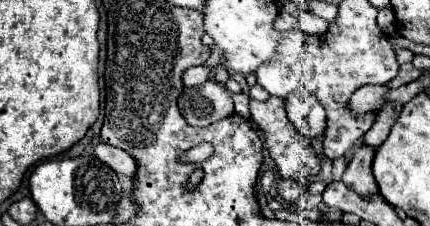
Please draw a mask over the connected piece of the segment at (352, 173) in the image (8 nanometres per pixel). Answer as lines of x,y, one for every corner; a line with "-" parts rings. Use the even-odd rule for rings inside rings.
360,144
356,148
352,160
348,162
348,168
342,178
346,184
356,188
356,192
362,192
364,196
368,196
370,192
378,192
378,188
374,184
374,176
370,172
372,158
374,158
374,148
368,144

